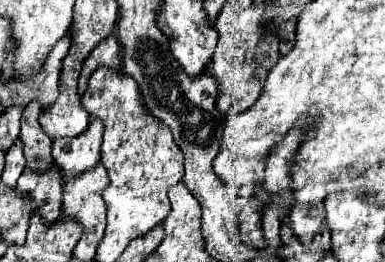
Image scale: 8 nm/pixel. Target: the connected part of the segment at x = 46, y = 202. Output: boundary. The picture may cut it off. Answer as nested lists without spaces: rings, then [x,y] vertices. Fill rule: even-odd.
[[[56,168],[48,170],[48,174],[28,174],[28,170],[24,170],[16,194],[34,202],[34,212],[40,212],[46,226],[58,220],[62,208],[62,178],[56,174]]]

